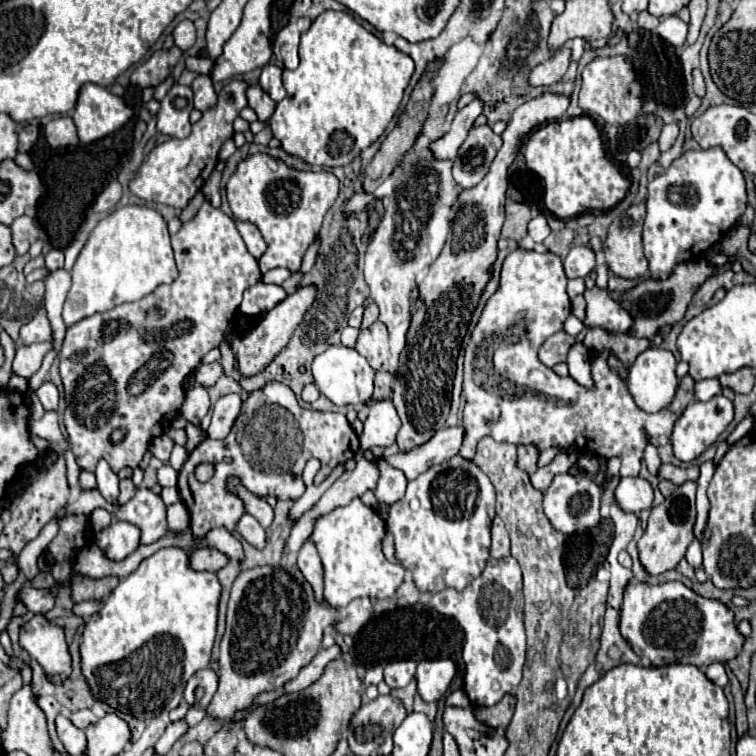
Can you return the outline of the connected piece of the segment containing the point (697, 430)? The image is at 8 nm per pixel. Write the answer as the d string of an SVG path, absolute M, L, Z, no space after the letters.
M717 395L709 401L693 401L687 405L687 409L681 413L673 427L673 451L675 457L689 463L695 457L699 457L709 445L717 441L717 437L729 427L733 421L733 403L725 395Z

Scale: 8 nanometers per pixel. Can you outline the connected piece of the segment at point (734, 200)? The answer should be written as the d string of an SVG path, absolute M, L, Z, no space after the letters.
M721 149L707 151L689 151L683 153L677 161L673 161L665 175L649 181L647 195L647 215L643 223L643 247L645 257L649 261L649 273L655 279L663 279L673 273L673 269L683 261L697 261L705 255L705 251L719 243L723 235L735 225L735 221L745 213L747 193L743 173L725 157Z

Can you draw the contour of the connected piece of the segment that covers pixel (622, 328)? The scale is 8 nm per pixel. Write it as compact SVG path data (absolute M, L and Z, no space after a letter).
M593 287L585 291L585 327L601 327L609 331L611 335L617 333L629 333L633 327L633 315L621 305L621 295L609 291L609 289L599 289Z

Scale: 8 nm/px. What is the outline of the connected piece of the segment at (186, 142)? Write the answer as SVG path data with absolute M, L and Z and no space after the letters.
M243 79L225 83L223 89L217 93L217 105L213 105L209 111L203 113L203 117L197 123L193 123L193 131L189 137L169 139L149 153L147 161L143 161L143 165L139 167L137 177L129 185L131 191L145 201L183 209L213 173L221 145L229 137L233 137L233 121L237 119L239 111L247 105L247 89L249 83Z

